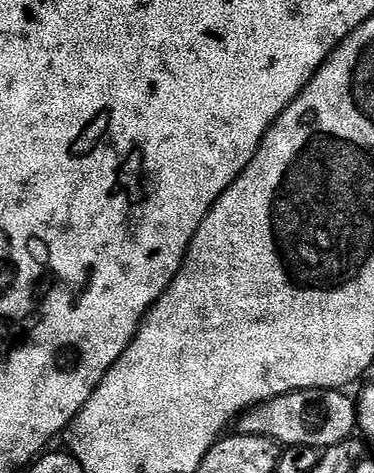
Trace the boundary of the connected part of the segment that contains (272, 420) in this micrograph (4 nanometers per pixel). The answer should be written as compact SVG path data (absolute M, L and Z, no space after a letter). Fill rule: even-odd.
M307 389L283 393L271 401L249 407L235 420L235 431L239 435L267 437L282 448L291 446L311 446L324 449L339 445L345 439L354 438L358 430L357 404L345 396L341 389Z

